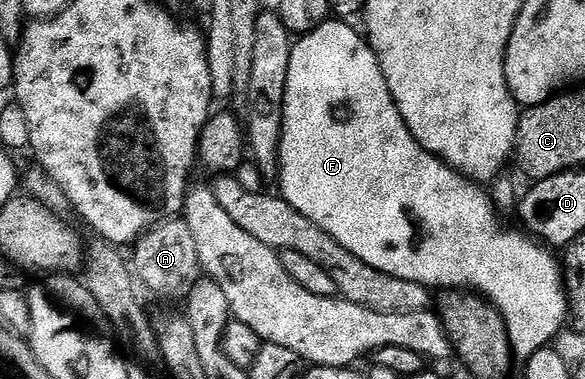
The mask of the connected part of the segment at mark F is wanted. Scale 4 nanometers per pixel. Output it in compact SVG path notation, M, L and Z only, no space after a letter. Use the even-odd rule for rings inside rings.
M329 18L318 30L307 32L292 45L292 75L286 82L286 98L284 99L284 121L280 135L280 167L278 169L279 191L286 202L298 210L298 214L306 214L310 222L314 222L334 242L338 242L350 254L362 258L374 270L382 270L382 274L390 274L394 278L402 278L406 282L418 282L429 290L471 290L491 302L502 314L508 327L508 337L512 343L513 353L517 357L527 358L538 350L549 347L556 336L566 328L569 319L569 298L565 292L565 283L561 265L551 251L539 240L523 230L507 232L505 221L496 215L489 193L481 185L467 180L460 173L448 167L444 161L430 154L416 141L414 134L406 126L394 98L390 94L390 86L382 74L382 66L374 54L371 43L364 40L351 28L351 23L340 18Z

